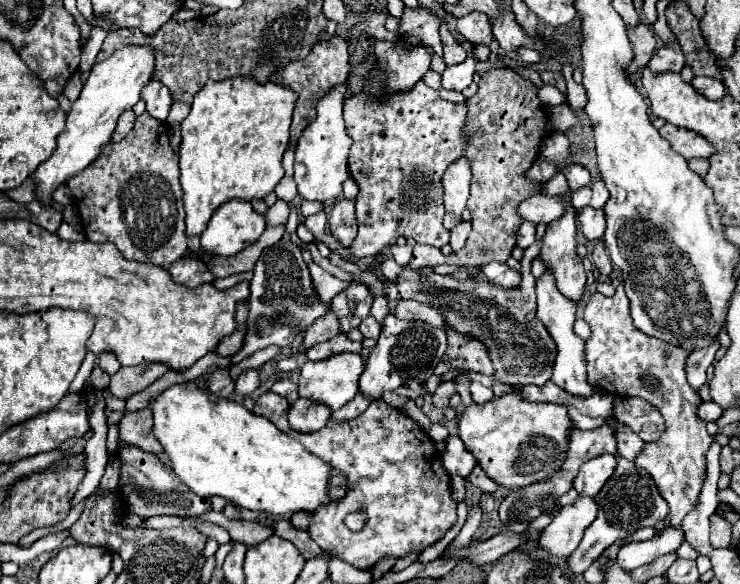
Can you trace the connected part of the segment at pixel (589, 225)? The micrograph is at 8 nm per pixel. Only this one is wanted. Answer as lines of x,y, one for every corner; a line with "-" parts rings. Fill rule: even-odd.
586,206
578,214
578,222
582,226
582,232
584,232
586,240
600,240
604,236
606,218
604,218
602,210
594,210
592,206

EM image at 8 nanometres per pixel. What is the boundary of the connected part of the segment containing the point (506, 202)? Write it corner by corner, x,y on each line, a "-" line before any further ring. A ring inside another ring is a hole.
500,66
482,74
478,82
478,92
466,102
466,148
464,156
472,166
470,198
468,208
472,212
472,234
468,236
462,250
444,256
432,246
414,246
414,256
410,264
414,268
436,266
436,264
456,264
456,266
476,266
488,262
506,262
516,244
516,226
522,218
516,214
516,206
540,192
540,184
524,178
524,172
532,166
538,152
538,142
542,134
552,132
546,124
544,106
538,100
538,88
518,76
512,68

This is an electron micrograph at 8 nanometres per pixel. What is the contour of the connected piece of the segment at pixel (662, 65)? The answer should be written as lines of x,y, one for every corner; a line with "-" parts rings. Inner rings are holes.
678,44
674,46
662,46
656,50
652,60
648,62
648,68
654,74
664,74
664,72
680,72
684,66
684,54

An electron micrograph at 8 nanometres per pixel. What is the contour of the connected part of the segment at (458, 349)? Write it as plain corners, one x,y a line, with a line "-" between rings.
448,328
448,350
446,356
442,356
440,364
434,368
434,374
442,374
450,368
464,368
464,370
476,370
482,374
492,374
490,358
484,350
484,344
474,342
472,338
464,338
452,328

